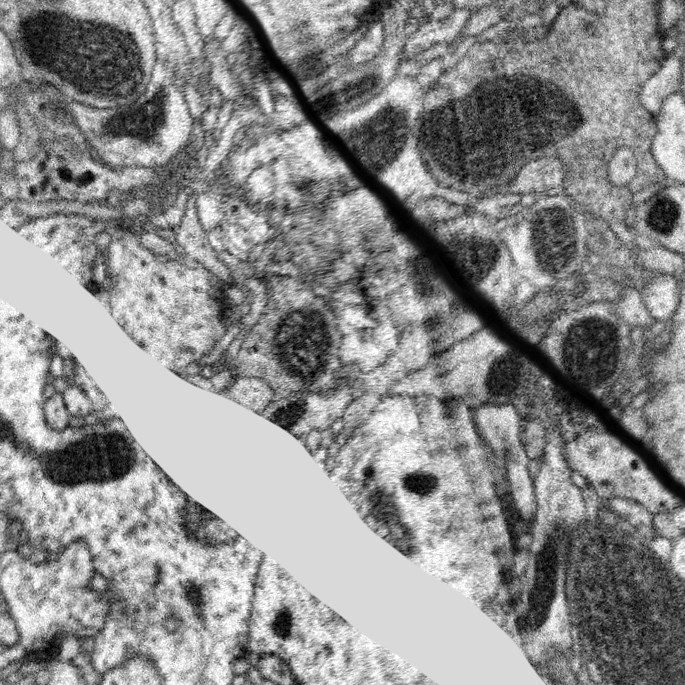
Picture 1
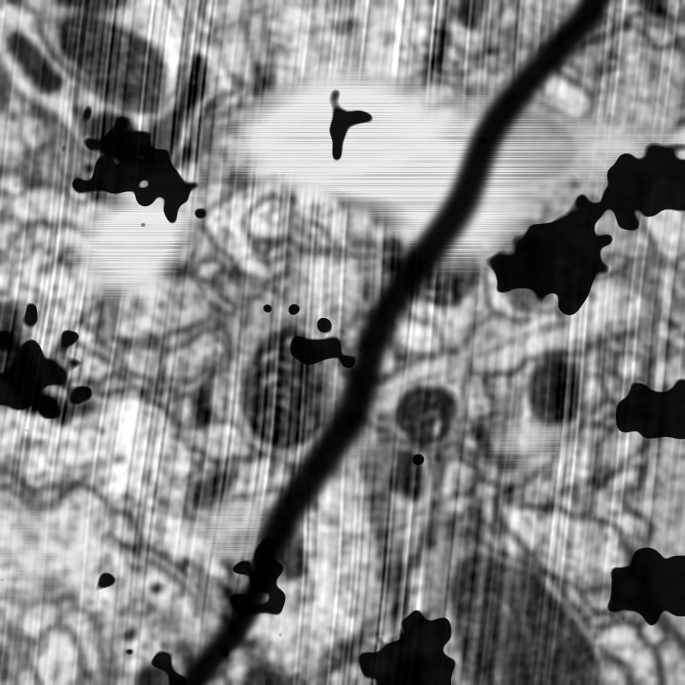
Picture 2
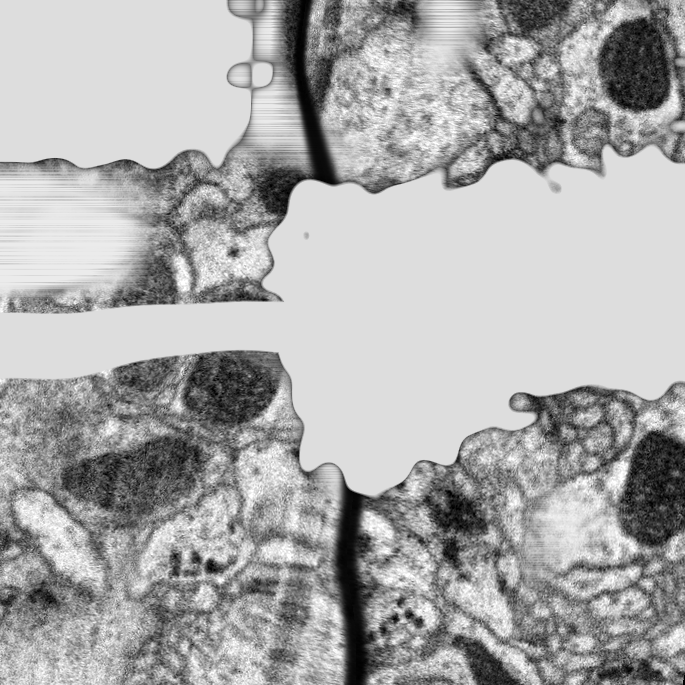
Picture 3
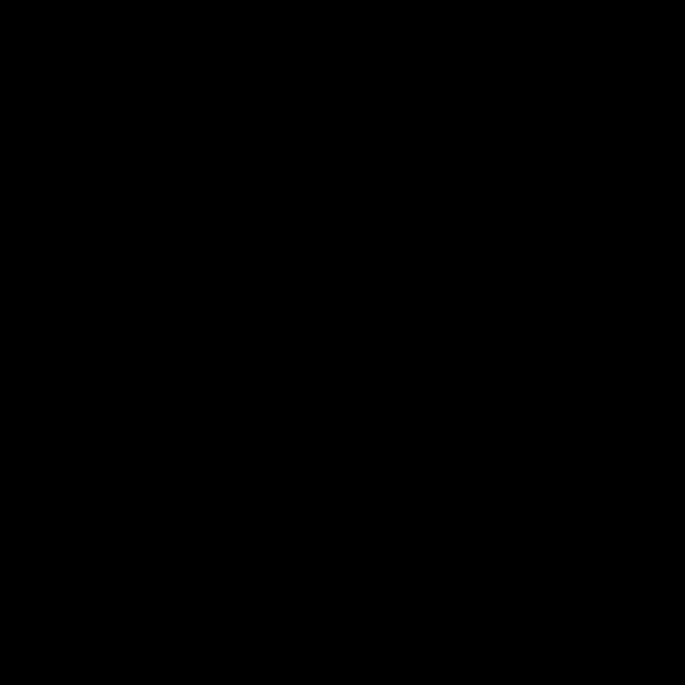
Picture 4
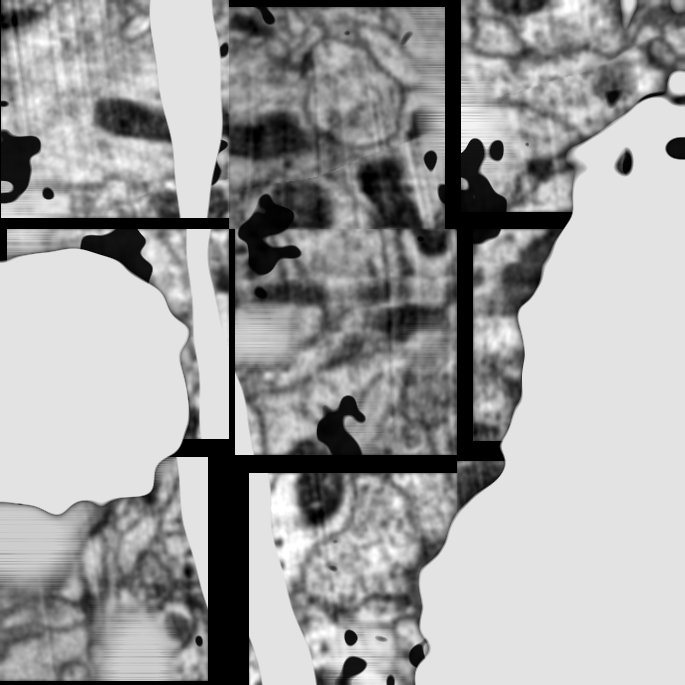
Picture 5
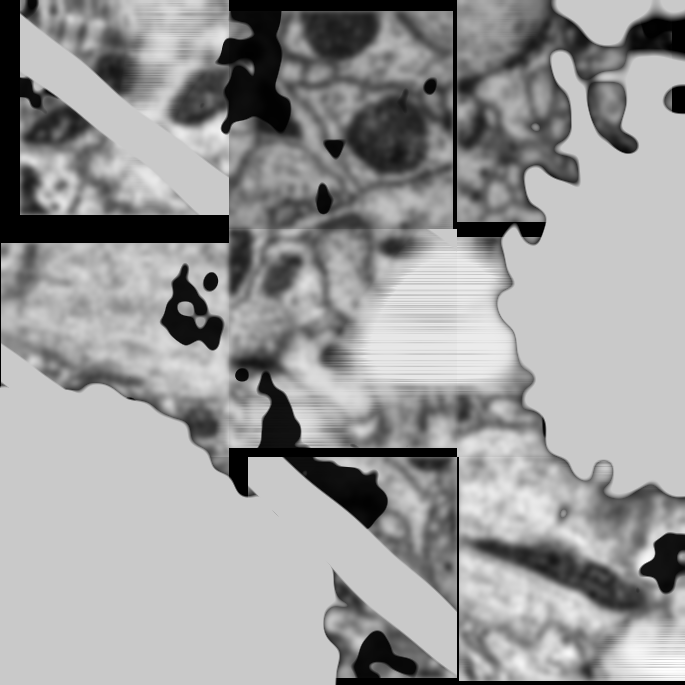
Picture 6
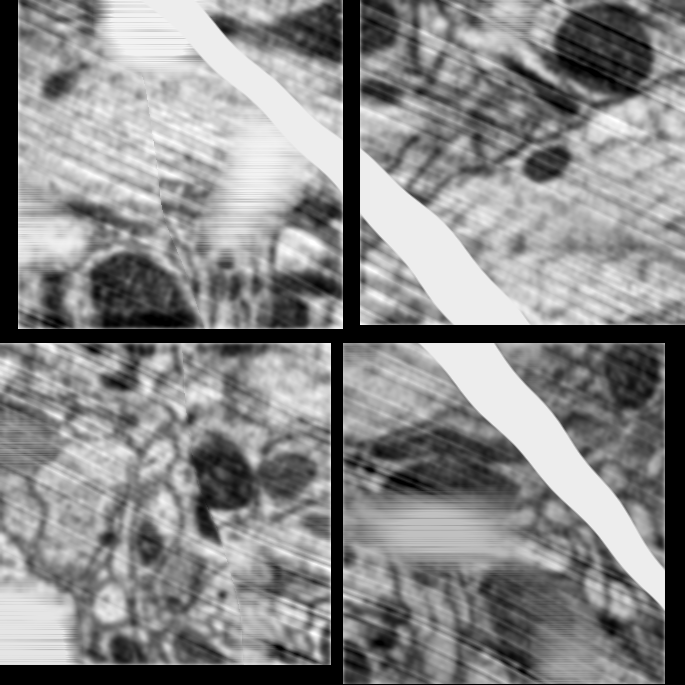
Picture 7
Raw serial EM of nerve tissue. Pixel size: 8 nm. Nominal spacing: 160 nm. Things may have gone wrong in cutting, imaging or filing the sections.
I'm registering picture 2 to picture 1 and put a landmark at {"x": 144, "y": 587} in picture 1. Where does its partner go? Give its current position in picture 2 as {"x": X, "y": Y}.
{"x": 148, "y": 542}

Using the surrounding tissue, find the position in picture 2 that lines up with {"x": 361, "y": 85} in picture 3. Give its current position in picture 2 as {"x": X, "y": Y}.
{"x": 342, "y": 559}

